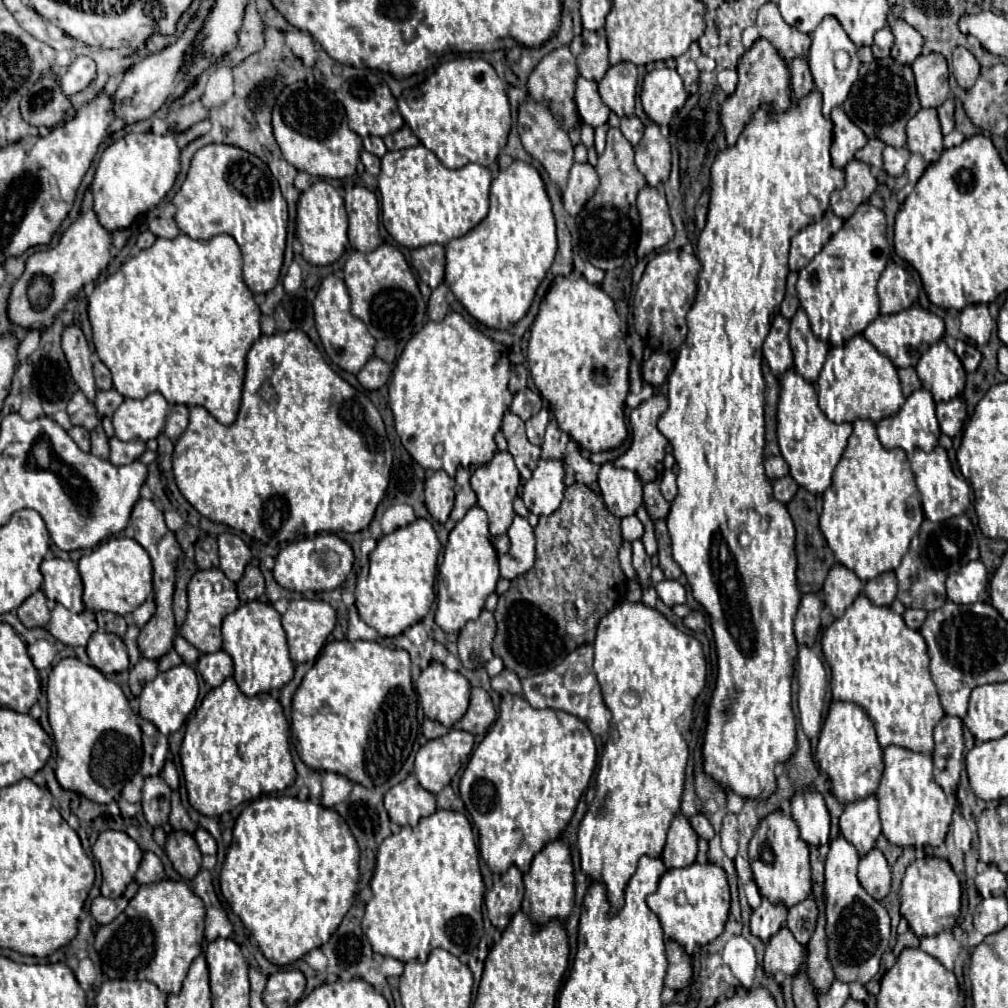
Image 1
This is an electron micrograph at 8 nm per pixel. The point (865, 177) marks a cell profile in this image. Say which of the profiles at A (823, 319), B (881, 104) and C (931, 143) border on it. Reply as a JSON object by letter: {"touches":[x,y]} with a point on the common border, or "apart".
{"A":{"touches":[855,210]},"B":"apart","C":"apart"}

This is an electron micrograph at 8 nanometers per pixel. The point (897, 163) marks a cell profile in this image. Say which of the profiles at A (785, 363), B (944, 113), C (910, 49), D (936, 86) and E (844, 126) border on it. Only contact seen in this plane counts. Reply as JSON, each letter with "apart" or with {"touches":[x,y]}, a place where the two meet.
{"A":"apart","B":"apart","C":"apart","D":"apart","E":"apart"}

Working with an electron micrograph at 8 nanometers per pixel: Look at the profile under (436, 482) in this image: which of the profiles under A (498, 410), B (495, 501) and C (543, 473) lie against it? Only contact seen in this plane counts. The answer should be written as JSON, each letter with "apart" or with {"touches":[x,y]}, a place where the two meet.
{"A":{"touches":[443,471]},"B":"apart","C":"apart"}

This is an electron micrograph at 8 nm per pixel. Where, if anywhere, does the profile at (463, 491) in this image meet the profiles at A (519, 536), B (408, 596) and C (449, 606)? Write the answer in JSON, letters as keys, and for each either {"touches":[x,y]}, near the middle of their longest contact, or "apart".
{"A":"apart","B":"apart","C":{"touches":[465,514]}}

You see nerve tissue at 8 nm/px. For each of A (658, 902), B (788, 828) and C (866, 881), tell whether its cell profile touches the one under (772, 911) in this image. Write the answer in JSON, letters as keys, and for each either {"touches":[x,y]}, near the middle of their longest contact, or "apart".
{"A":"apart","B":{"touches":[774,904]},"C":"apart"}

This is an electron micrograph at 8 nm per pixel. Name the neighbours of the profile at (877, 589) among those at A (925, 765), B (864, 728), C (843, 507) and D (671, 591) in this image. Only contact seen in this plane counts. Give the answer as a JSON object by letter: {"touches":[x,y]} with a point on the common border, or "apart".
{"A":"apart","B":"apart","C":{"touches":[878,576]},"D":"apart"}

